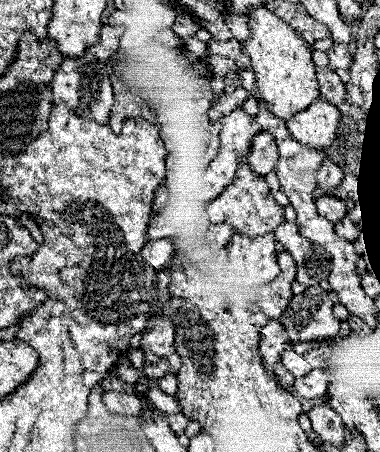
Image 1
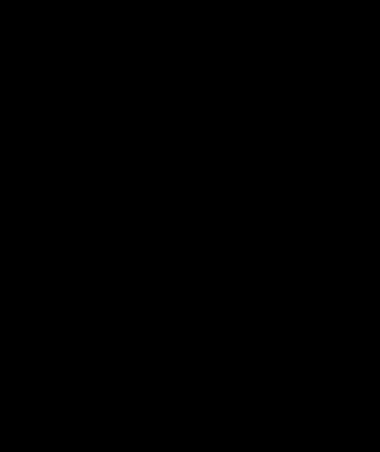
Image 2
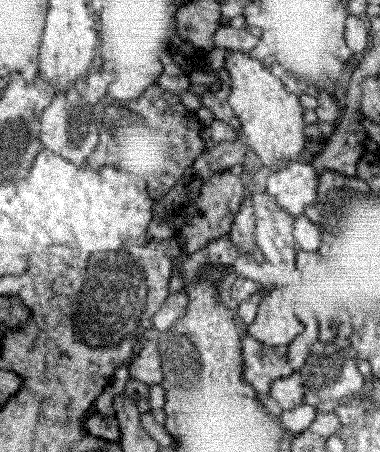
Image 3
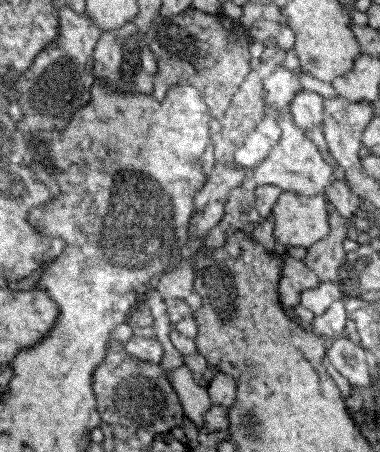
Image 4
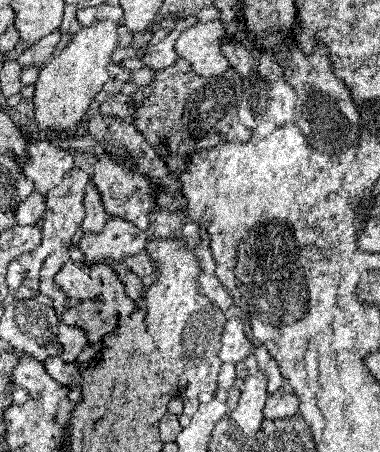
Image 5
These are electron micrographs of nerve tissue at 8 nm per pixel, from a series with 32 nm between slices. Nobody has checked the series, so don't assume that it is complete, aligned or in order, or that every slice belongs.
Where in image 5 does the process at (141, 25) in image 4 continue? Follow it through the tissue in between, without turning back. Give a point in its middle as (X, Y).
(241, 60)

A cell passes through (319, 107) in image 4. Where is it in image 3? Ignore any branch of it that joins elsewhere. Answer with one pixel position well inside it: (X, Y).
(243, 228)

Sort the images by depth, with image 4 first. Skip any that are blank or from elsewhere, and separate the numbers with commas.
4, 1, 3, 5

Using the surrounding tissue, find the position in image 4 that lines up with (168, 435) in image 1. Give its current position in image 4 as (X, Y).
(189, 378)

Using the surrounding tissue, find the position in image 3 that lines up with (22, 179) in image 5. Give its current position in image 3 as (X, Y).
(315, 203)

